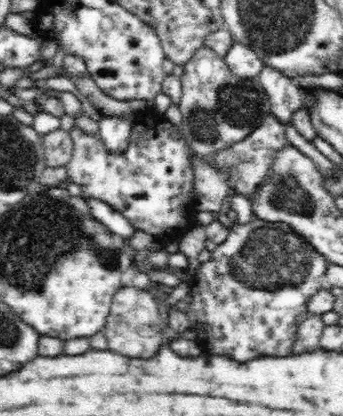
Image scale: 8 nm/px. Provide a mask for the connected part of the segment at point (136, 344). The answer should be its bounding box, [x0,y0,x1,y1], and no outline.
[101,281,163,356]

